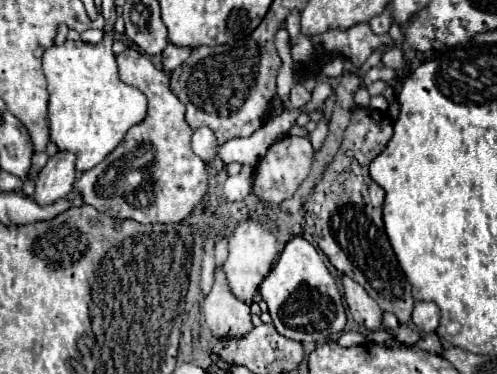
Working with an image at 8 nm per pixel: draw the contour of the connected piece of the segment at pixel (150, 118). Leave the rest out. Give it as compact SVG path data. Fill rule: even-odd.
M126 49L116 57L118 69L120 69L120 79L126 85L132 85L140 89L146 99L148 99L148 113L144 121L138 125L130 127L124 141L96 167L84 171L80 179L76 181L76 189L82 193L82 199L86 205L92 205L94 209L108 213L112 217L122 217L122 219L134 219L140 223L180 223L184 221L194 205L202 201L202 197L208 191L208 175L204 169L204 161L192 151L190 147L190 137L192 129L184 121L184 105L180 99L170 91L170 79L164 71L156 69L144 53Z

